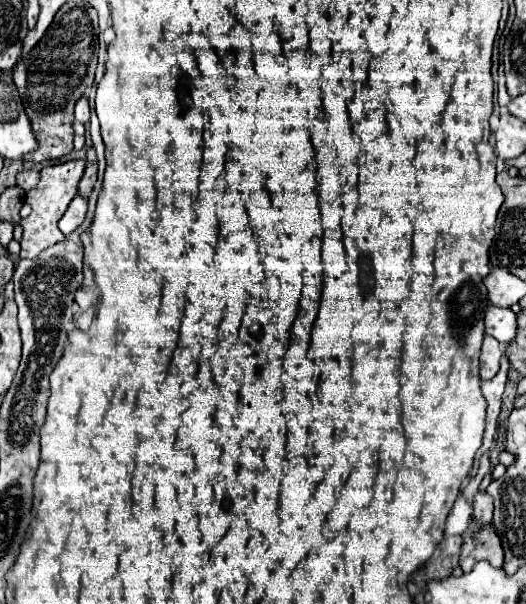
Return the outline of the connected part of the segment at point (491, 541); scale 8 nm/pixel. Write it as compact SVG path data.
M472 519L468 529L462 533L460 567L468 573L478 561L488 561L492 567L502 567L504 551L494 527L476 527L476 519Z

